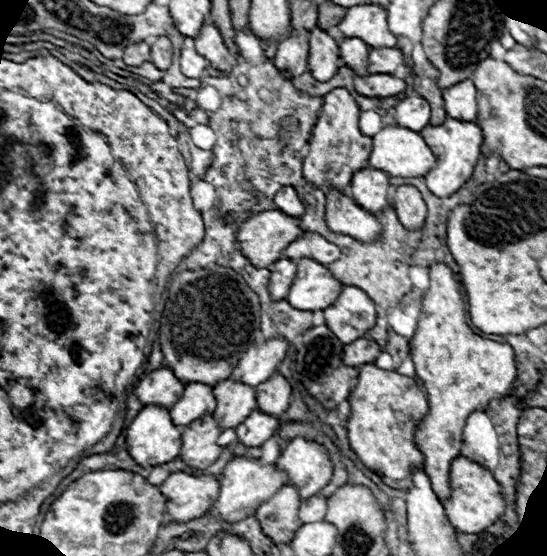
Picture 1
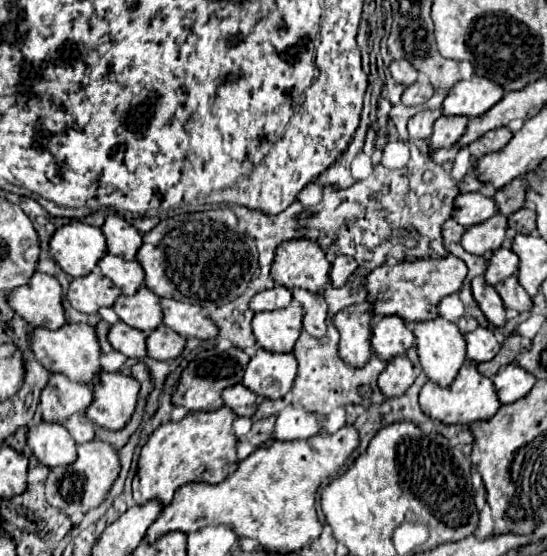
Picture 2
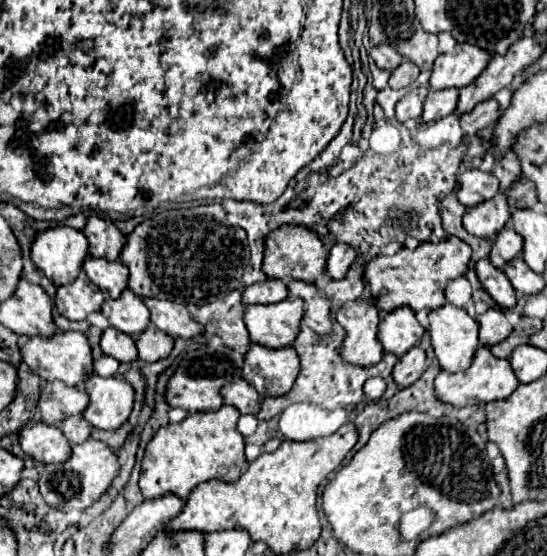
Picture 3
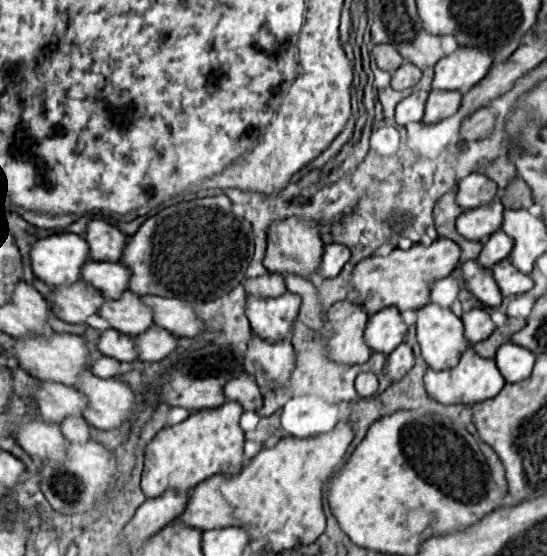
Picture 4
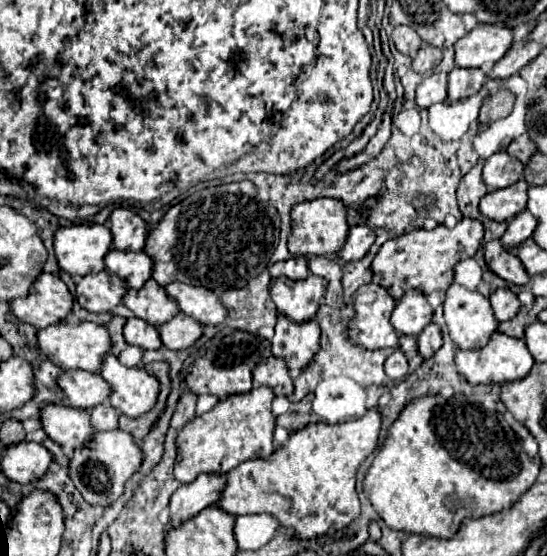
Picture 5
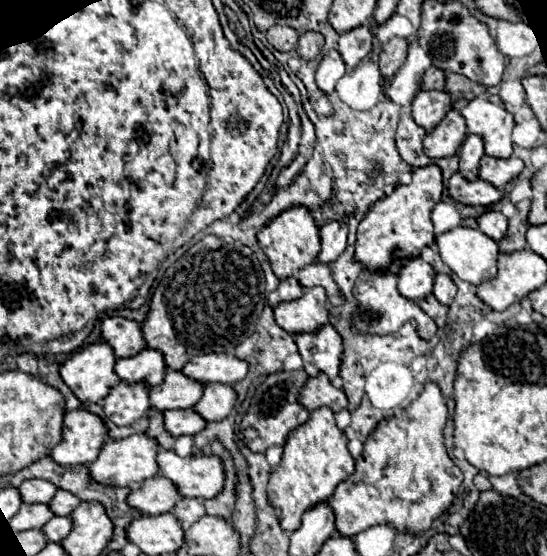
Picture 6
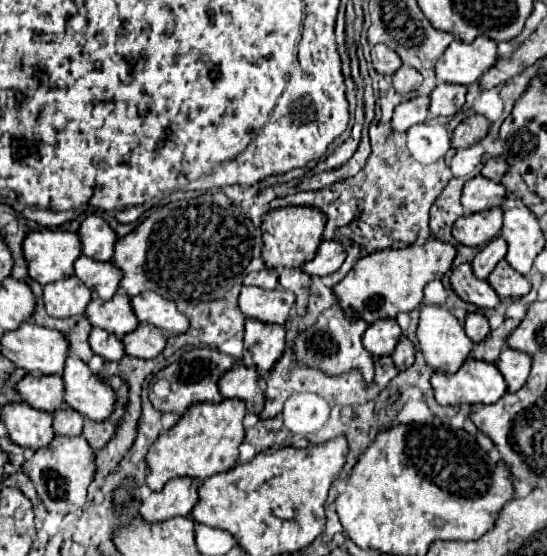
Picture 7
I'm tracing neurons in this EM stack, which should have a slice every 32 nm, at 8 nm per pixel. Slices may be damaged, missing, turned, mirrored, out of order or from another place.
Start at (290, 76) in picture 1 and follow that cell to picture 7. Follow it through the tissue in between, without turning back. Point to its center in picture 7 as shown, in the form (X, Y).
(480, 195)

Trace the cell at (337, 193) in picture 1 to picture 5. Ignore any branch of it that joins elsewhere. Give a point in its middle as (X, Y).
(371, 329)

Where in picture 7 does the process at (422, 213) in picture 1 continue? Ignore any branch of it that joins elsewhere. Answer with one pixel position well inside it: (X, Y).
(404, 354)

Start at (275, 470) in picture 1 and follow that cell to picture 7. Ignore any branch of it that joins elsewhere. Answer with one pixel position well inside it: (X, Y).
(41, 351)

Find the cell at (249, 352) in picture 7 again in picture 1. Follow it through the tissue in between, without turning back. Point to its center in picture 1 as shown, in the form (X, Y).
(354, 316)

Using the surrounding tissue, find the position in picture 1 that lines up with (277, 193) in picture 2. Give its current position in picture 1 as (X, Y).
(185, 223)

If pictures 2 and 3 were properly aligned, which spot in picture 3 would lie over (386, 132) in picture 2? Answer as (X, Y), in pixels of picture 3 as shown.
(374, 117)

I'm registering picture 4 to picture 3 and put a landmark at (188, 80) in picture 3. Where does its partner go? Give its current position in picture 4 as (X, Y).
(189, 74)

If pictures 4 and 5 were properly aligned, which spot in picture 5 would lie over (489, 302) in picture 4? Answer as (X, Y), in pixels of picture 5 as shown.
(516, 280)

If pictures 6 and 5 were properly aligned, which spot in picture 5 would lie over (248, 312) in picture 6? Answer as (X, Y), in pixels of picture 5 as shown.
(246, 266)

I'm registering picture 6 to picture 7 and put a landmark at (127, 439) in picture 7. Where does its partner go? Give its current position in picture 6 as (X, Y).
(245, 496)

